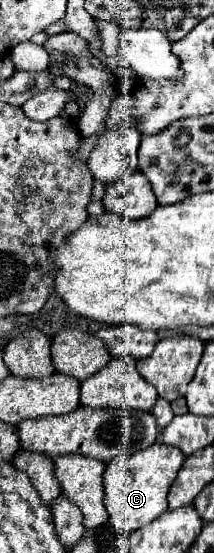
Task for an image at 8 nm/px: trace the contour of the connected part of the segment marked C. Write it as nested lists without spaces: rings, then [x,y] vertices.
[[[154,443],[144,451],[130,455],[128,459],[114,457],[104,471],[104,503],[108,511],[108,523],[117,534],[130,535],[146,523],[160,517],[168,505],[166,495],[174,483],[184,455],[176,447]]]

